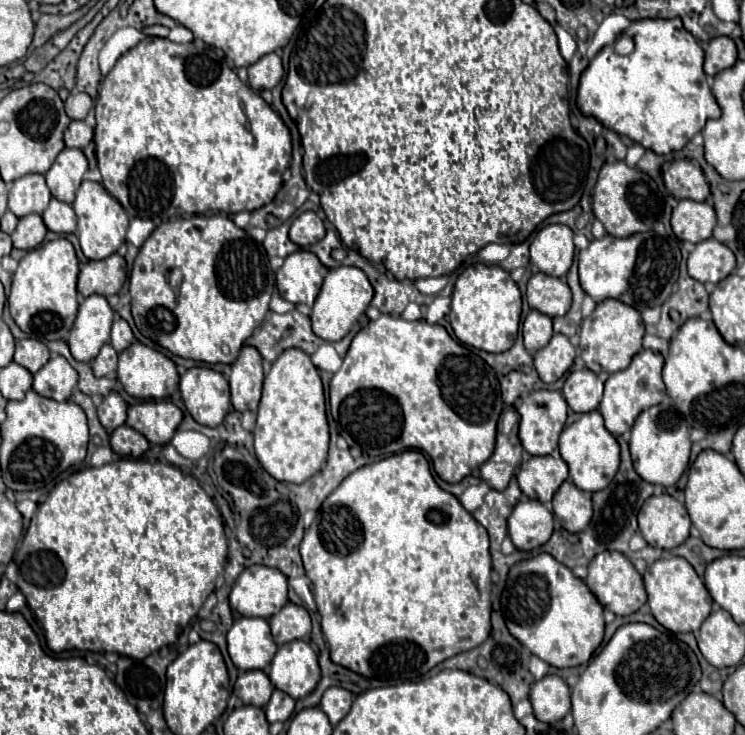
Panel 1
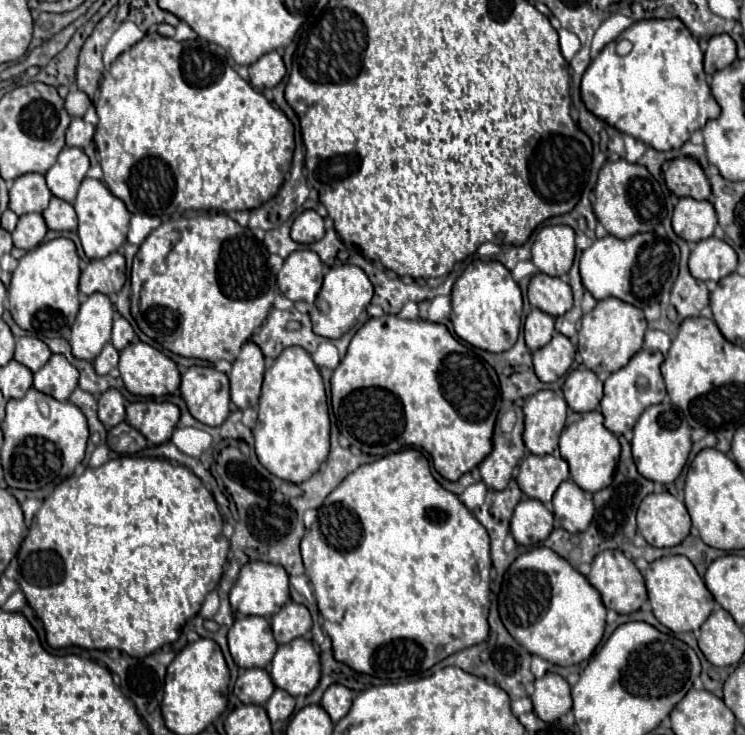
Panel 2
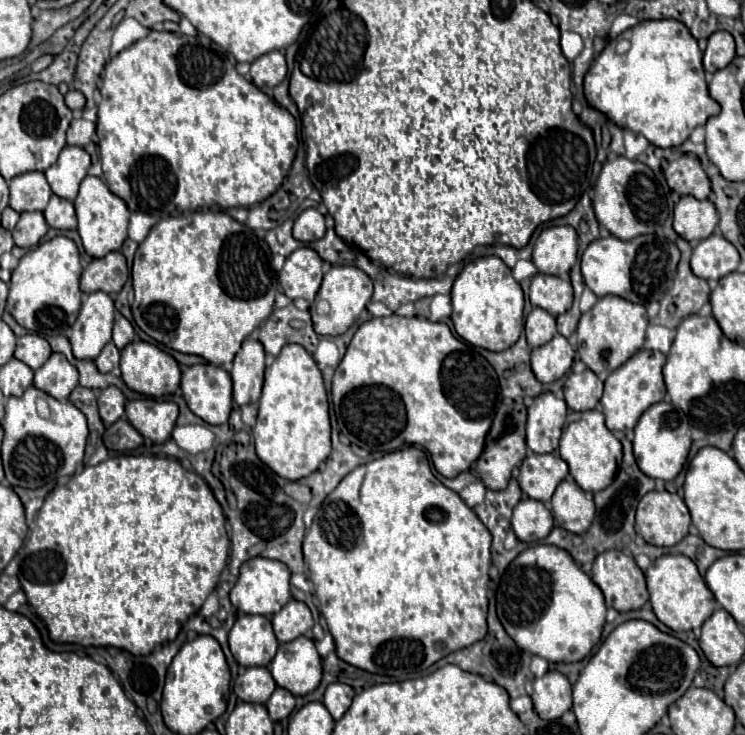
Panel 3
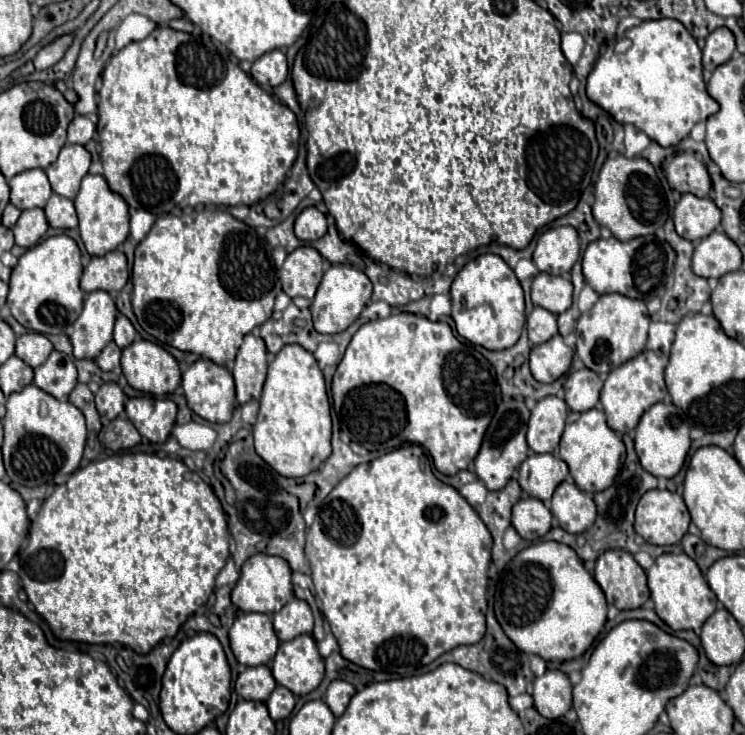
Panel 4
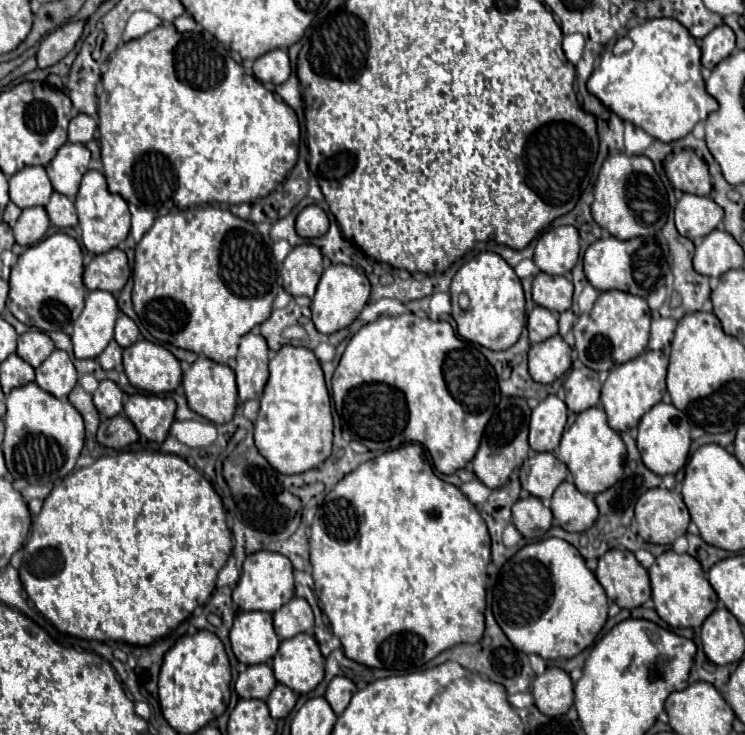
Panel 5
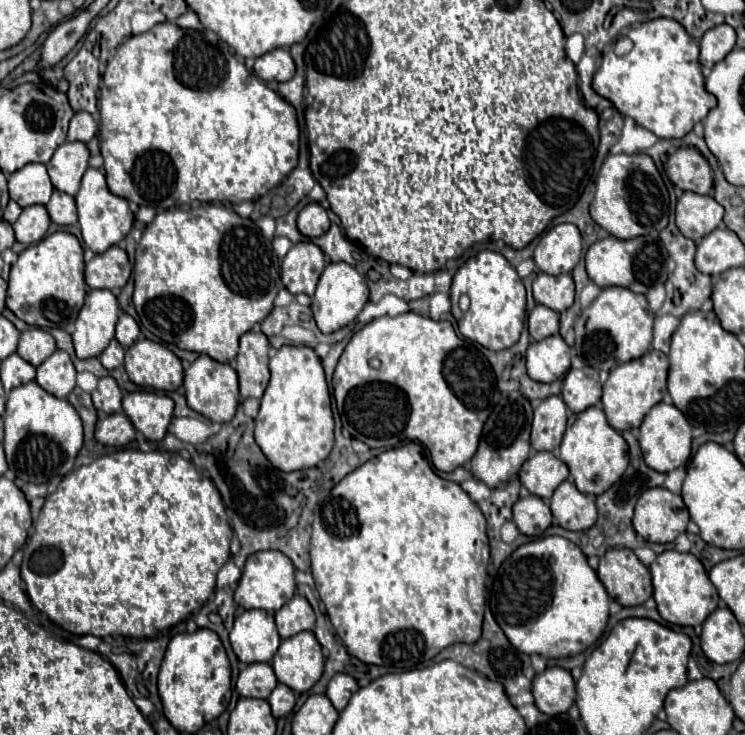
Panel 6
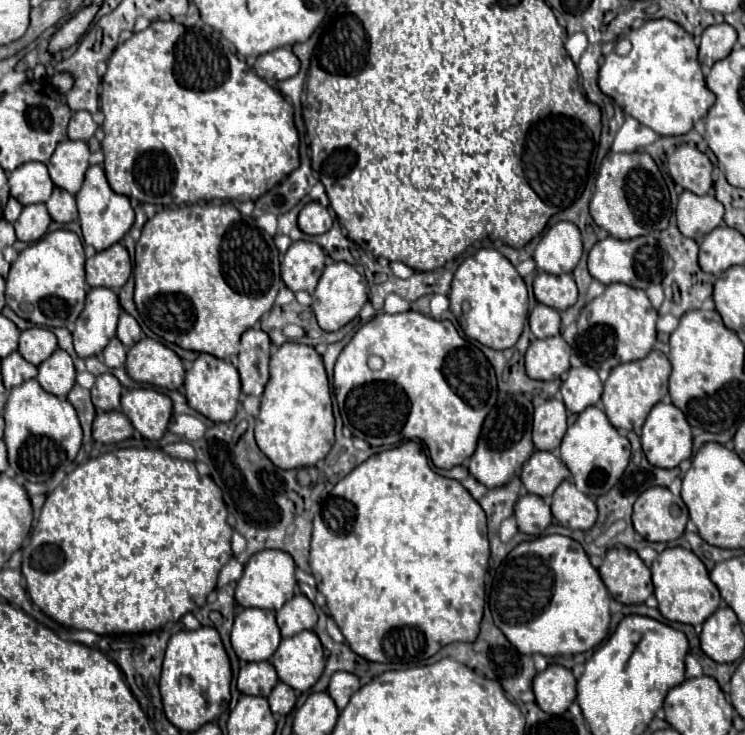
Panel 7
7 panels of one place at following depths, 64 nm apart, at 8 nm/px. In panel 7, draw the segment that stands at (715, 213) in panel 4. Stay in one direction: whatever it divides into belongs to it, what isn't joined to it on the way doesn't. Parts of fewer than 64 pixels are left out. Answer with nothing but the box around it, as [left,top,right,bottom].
[676,192,724,238]

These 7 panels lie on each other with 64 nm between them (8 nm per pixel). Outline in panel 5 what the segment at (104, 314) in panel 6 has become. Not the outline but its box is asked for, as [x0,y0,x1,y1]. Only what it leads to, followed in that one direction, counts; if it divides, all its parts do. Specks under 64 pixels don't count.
[72,292,120,358]

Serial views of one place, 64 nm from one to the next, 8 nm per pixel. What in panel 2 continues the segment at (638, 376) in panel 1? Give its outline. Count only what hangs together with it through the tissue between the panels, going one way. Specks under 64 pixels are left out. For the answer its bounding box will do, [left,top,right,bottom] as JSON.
[600,350,666,434]

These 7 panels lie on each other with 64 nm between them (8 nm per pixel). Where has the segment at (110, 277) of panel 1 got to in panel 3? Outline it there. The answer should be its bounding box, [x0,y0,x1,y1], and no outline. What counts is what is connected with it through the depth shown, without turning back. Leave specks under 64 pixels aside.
[80,252,128,294]

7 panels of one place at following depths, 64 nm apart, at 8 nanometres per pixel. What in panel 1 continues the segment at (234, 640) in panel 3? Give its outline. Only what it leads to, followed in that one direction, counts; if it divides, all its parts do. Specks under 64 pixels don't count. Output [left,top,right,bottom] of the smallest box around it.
[228,618,276,670]

